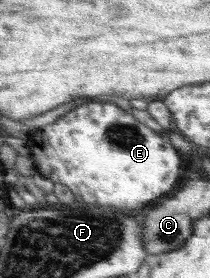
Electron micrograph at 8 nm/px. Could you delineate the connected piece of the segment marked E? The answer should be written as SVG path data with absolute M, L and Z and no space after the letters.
M93 102L78 106L55 122L36 128L26 139L29 155L34 159L42 177L54 184L68 186L74 195L74 205L116 207L130 214L142 214L159 202L174 184L181 181L180 152L164 140L160 133L142 124L132 113L125 112L112 102Z

